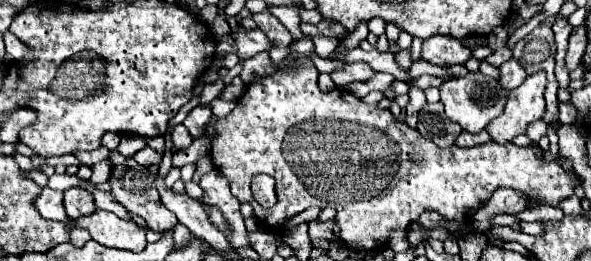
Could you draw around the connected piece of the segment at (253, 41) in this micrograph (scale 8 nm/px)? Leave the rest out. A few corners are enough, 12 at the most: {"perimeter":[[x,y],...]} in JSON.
{"perimeter":[[238,26],[230,36],[244,60],[270,46],[262,30]]}

